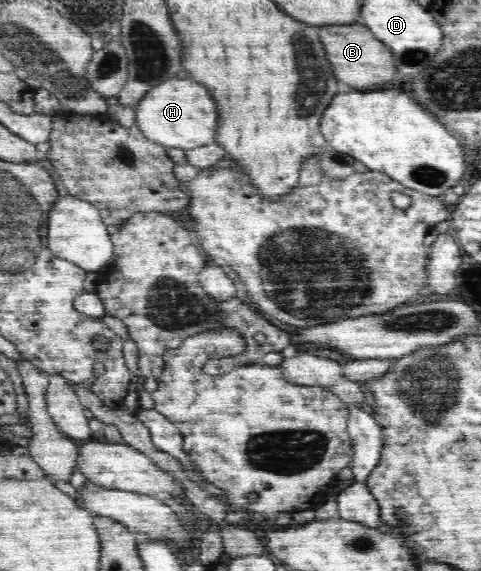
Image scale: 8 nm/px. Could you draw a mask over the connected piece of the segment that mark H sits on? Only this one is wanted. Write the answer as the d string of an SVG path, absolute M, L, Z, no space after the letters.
M180 78L162 80L141 96L135 111L135 124L146 138L162 147L182 148L186 151L213 143L212 128L216 126L217 108L208 90L204 90L204 86L198 82Z

